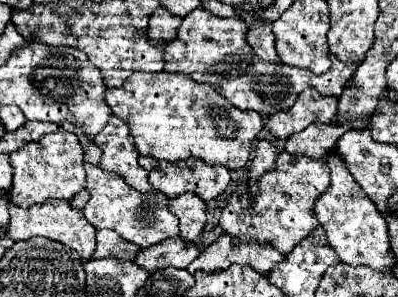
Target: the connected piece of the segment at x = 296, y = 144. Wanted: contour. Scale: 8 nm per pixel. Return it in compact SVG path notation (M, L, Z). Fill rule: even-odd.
M372 115L361 122L354 121L345 125L320 125L312 123L304 131L288 137L284 149L292 155L308 155L312 159L320 159L335 148L337 141L351 129L366 129L370 125Z

